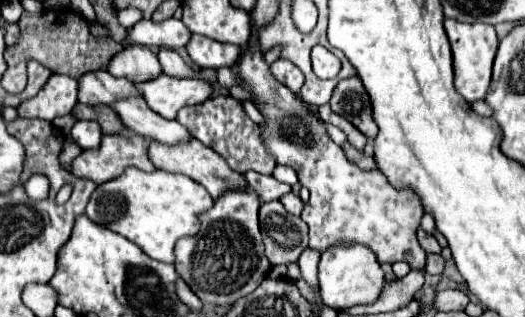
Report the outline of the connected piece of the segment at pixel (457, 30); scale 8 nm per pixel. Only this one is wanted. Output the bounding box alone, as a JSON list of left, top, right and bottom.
[445,18,497,104]

